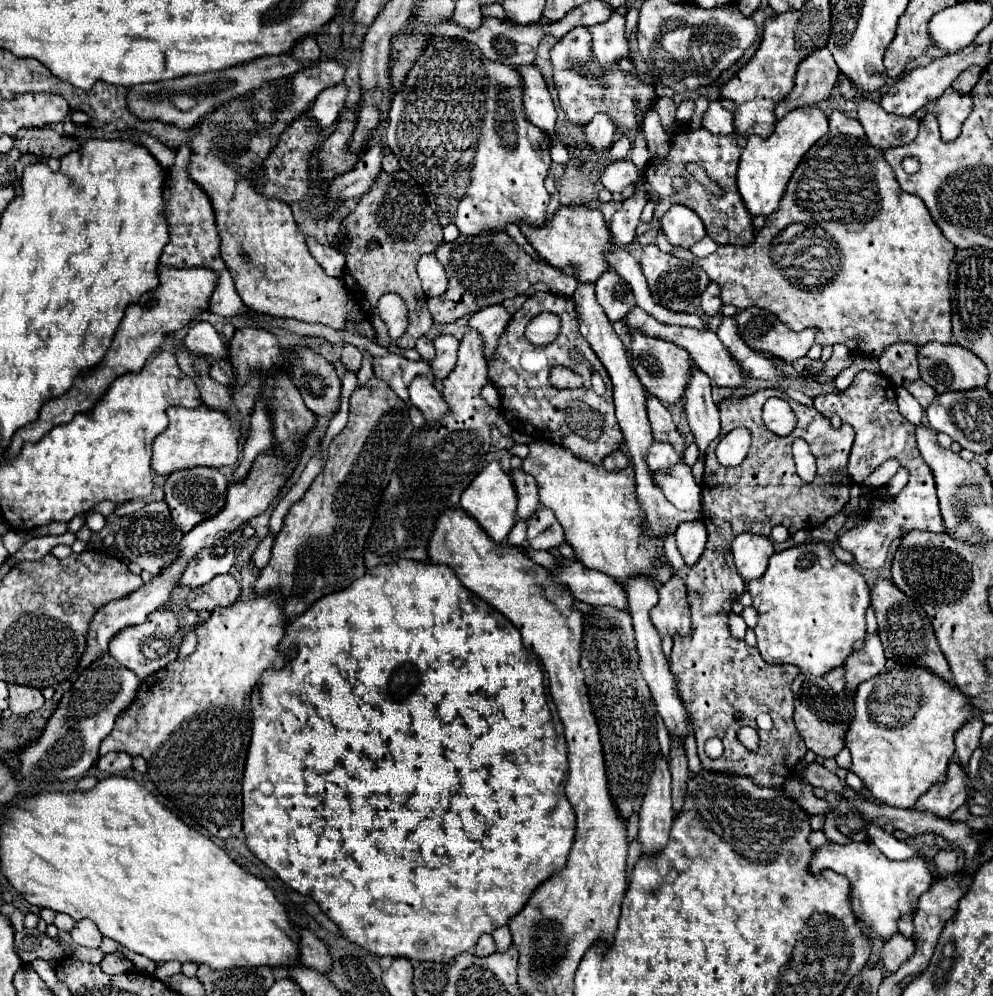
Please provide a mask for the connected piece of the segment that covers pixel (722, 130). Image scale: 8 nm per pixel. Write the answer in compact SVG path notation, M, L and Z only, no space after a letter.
M718 100L716 102L710 102L706 114L704 114L704 120L702 120L702 126L706 130L710 130L712 134L718 134L718 136L726 136L733 132L733 115L726 108L718 106Z

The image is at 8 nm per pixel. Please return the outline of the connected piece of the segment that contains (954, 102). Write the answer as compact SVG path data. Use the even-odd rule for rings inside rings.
M948 88L942 96L928 100L928 104L924 108L926 108L926 112L936 116L936 120L940 124L942 140L950 142L960 134L964 120L972 112L972 98L970 98L970 94L962 94L962 92Z

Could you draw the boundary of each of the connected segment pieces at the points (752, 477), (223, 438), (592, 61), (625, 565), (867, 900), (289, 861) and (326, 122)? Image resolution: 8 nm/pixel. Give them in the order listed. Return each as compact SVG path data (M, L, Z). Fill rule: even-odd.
M768 388L768 390L758 390L746 398L726 398L718 404L720 410L720 422L722 422L722 432L720 438L726 436L730 430L734 428L748 428L750 436L752 436L752 446L746 454L746 460L740 466L734 468L726 468L716 460L716 444L720 442L720 438L716 438L708 450L706 450L706 470L704 470L704 482L702 482L702 522L706 524L708 530L708 544L700 556L700 560L690 566L690 572L686 576L686 586L688 586L688 604L692 608L692 632L688 638L682 636L674 636L674 648L672 648L672 656L670 656L670 670L676 676L678 682L678 690L680 696L688 708L688 712L692 714L694 720L694 732L696 732L696 742L698 742L698 756L704 768L716 770L716 772L736 772L736 774L746 774L750 776L756 784L764 784L764 786L782 786L786 776L792 774L792 768L796 764L796 760L804 758L804 754L808 752L808 748L802 744L802 738L792 722L792 712L794 712L794 698L792 698L792 690L790 684L798 674L798 668L792 664L768 664L764 662L764 658L760 656L758 648L754 650L746 650L746 642L734 640L730 636L728 630L728 614L732 612L732 602L740 598L740 594L744 592L744 580L738 573L732 558L730 558L730 544L732 540L740 534L740 532L754 532L754 534L764 534L768 536L772 532L774 526L782 524L788 528L790 534L798 532L798 530L812 530L820 524L824 524L830 516L838 514L848 498L848 490L850 490L850 476L846 472L846 462L848 462L848 454L854 442L854 430L848 424L842 424L842 428L834 430L830 426L830 420L820 416L814 408L806 408L802 404L798 404L796 400L788 398L786 394L780 394L780 390ZM770 396L782 396L790 408L796 414L796 428L792 434L788 434L786 438L770 432L766 428L766 424L762 422L762 406ZM796 436L806 438L806 442L810 444L810 450L816 458L818 470L816 470L816 478L814 482L806 484L798 474L796 474L796 466L794 466L794 458L792 458L792 442ZM734 714L742 714L740 720L734 718ZM758 714L770 714L774 726L770 730L760 730L756 726L756 718ZM742 726L752 726L758 730L760 736L760 748L758 752L748 752L736 738L738 728ZM708 738L720 738L724 742L724 754L716 760L708 758L708 754L704 752L704 744Z
M172 406L168 408L170 424L168 428L156 436L152 444L152 470L160 476L168 476L176 470L196 468L196 466L234 466L238 460L238 438L240 426L232 422L224 412L212 410L208 406L200 406L194 410Z
M576 26L570 30L556 46L550 50L552 66L554 66L554 82L558 88L558 100L568 116L568 120L576 124L588 124L596 112L608 112L616 124L618 132L626 132L630 128L638 128L638 120L634 114L634 102L640 102L642 114L650 106L648 102L654 98L646 80L636 72L622 72L614 66L606 76L600 74L600 66L592 54L592 34L586 26Z
M542 440L530 442L528 448L530 448L530 452L524 458L522 470L536 478L540 502L556 514L558 522L562 524L562 528L566 532L568 544L574 546L578 560L584 566L600 570L600 572L616 578L622 584L628 584L628 578L634 574L652 576L658 580L658 584L666 582L674 574L672 566L664 558L662 542L648 540L648 536L642 532L642 512L636 502L636 492L634 492L636 484L634 484L634 468L632 466L628 466L626 470L608 472L604 466L594 466L590 462L584 462L584 460L572 456L568 450L564 450L556 444L550 444L550 442L542 442Z
M870 840L866 842L852 842L846 846L840 844L826 844L816 850L810 870L818 874L820 870L834 870L842 874L850 882L850 904L852 912L864 926L872 932L872 936L880 940L890 940L898 934L898 920L904 914L914 914L918 908L918 898L930 888L932 874L928 864L922 858L912 860L890 860L886 858Z
M400 560L396 564L382 564L382 566L370 568L362 578L354 580L348 588L344 588L340 592L332 592L332 594L316 600L316 604L312 604L312 608L308 608L302 616L298 616L296 620L292 620L288 624L286 636L280 642L280 652L286 654L292 648L296 650L296 656L290 658L280 672L264 674L258 680L256 690L252 694L252 740L248 746L248 756L244 762L244 766L246 766L244 780L242 780L242 798L244 798L242 820L244 820L246 846L270 870L274 870L282 882L286 882L296 892L310 896L322 908L322 912L342 930L344 938L352 940L354 944L366 948L368 952L372 952L376 956L394 956L394 958L408 958L408 960L418 960L418 962L432 960L432 962L446 964L454 956L474 948L480 934L484 934L484 932L490 934L494 928L504 926L516 912L520 912L522 906L528 902L530 894L534 892L534 888L540 882L544 882L550 874L554 874L554 870L558 870L560 866L566 864L568 852L574 844L576 816L574 816L574 810L572 810L568 798L564 796L564 782L566 782L566 774L568 774L568 760L566 760L568 750L566 750L566 740L564 740L564 732L562 732L562 722L560 722L558 714L554 714L548 708L548 702L546 702L544 670L542 670L538 658L522 646L518 628L512 626L512 622L508 618L504 618L500 612L492 610L492 606L486 604L484 600L480 600L474 592L464 588L460 584L460 580L456 578L456 574L452 572L452 568L448 568L444 564L414 562L414 560Z
M336 84L332 88L326 88L324 92L320 92L320 96L314 100L310 112L312 116L324 126L332 126L338 116L342 114L344 110L344 104L346 104L346 96L348 96L348 88L346 84Z

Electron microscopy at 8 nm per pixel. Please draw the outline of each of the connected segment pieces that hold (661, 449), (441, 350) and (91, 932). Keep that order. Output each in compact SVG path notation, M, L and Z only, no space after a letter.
M654 442L648 452L648 466L652 472L664 472L680 462L680 456L666 442Z
M442 334L438 340L434 340L436 346L436 360L430 362L430 368L436 378L446 378L450 370L456 364L456 352L458 352L460 340L456 340L452 334Z
M78 920L76 926L70 930L70 938L74 944L86 946L86 948L98 948L102 934L92 920Z

